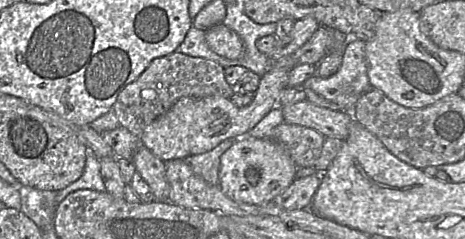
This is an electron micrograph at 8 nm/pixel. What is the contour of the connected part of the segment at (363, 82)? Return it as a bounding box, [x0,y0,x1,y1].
[302,38,371,111]

